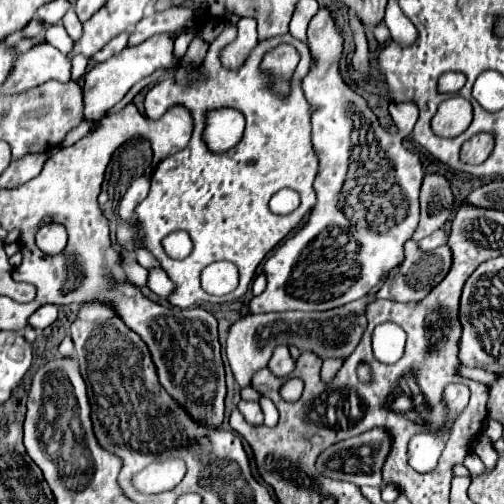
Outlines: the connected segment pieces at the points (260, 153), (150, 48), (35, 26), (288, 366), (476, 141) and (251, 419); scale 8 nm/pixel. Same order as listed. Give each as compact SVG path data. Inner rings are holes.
M227 25L223 29L223 33L209 45L209 51L207 51L207 57L203 61L203 73L205 73L205 79L201 83L197 83L195 87L181 87L179 83L173 81L171 75L165 75L161 81L157 81L145 95L145 115L149 119L159 119L165 115L165 111L173 105L183 105L187 111L191 111L191 119L193 119L193 137L189 141L189 147L179 151L177 155L171 155L167 159L163 159L159 165L155 168L151 176L151 191L149 195L135 207L135 215L137 215L137 227L131 227L129 223L125 221L119 221L117 225L117 245L123 247L125 251L135 251L135 229L139 233L143 233L143 239L141 239L141 245L145 249L149 249L163 265L163 269L167 271L167 275L175 281L177 289L175 293L169 297L169 303L171 305L177 305L181 309L185 307L191 307L195 305L197 301L209 301L209 303L225 303L225 301L231 301L231 299L239 299L253 275L255 275L255 269L257 265L265 259L265 255L277 247L299 223L301 219L315 207L315 189L313 189L313 179L317 175L317 157L315 157L315 151L313 151L313 145L311 145L311 107L301 91L301 79L303 75L309 71L309 59L301 57L301 55L309 55L309 49L297 41L295 37L291 37L289 33L287 35L281 35L281 37L271 37L271 39L265 39L261 41L251 53L249 53L249 59L237 69L223 69L221 61L219 61L219 55L223 51L223 47L227 43L231 43L237 37L237 27L235 25ZM281 43L287 43L287 45L293 45L301 57L295 73L291 75L291 91L286 97L279 97L274 95L271 90L271 82L273 77L262 72L259 67L259 61L261 57L275 49L277 45ZM219 107L233 107L233 109L239 109L245 119L247 119L247 127L245 127L245 133L243 133L243 139L233 147L229 149L227 153L223 155L215 155L207 149L207 145L203 143L201 139L201 133L205 129L205 111L209 109L219 109ZM283 187L291 187L295 189L297 193L301 193L301 207L289 215L275 215L269 211L269 199L273 193L277 193L279 189ZM173 231L187 231L191 241L193 241L193 251L183 259L183 261L175 261L171 259L165 251L163 251L163 245L161 245L161 239ZM215 261L231 261L237 265L239 269L239 287L235 291L231 291L229 295L223 295L223 297L213 297L209 293L205 293L201 289L201 283L199 283L199 275L203 271L203 267L215 263Z
M157 33L135 47L127 47L121 53L113 55L111 59L97 63L83 79L83 97L85 97L85 119L99 121L105 111L109 111L115 103L119 103L129 89L139 83L141 79L149 77L157 69L173 71L179 65L179 59L173 53L173 35L171 33Z
M37 14L31 20L31 23L27 23L27 27L25 27L25 37L37 37L37 35L41 35L43 31L45 31L45 23L41 23L38 20Z
M277 347L271 361L269 361L269 369L279 375L279 377L287 377L293 369L295 369L295 361L289 355L287 347Z
M479 133L463 144L460 159L468 164L481 164L488 158L493 147L493 135L491 133Z
M239 401L239 405L237 405L237 409L241 411L241 415L245 417L245 421L247 423L251 423L251 425L261 425L263 423L263 411L261 411L261 407L259 407L259 403L251 403L251 401Z

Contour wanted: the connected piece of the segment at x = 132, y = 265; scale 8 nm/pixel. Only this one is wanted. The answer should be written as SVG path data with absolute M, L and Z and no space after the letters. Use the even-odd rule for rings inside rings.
M125 251L123 253L123 259L121 259L121 271L139 287L147 287L147 275L149 271L145 267L141 267L133 257L127 257Z

